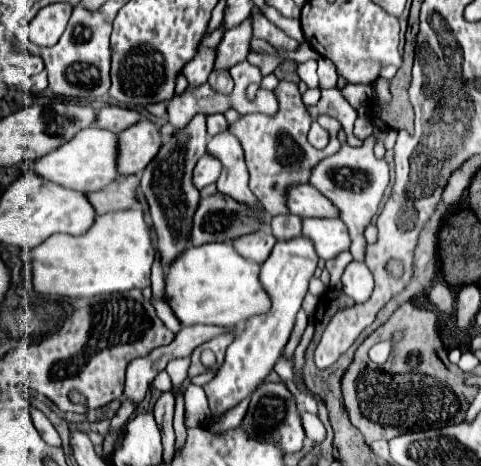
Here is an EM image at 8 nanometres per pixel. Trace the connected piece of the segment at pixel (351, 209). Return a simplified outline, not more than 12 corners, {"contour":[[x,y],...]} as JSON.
{"contour":[[344,144],[310,176],[338,206],[354,260],[390,184],[390,166]]}

